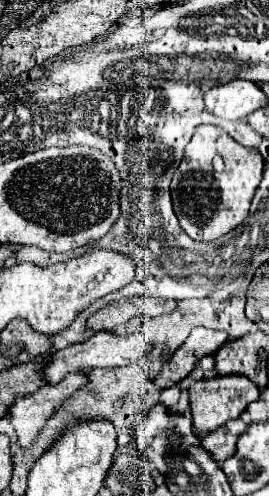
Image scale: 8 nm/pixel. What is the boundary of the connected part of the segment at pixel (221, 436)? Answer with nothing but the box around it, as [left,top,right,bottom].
[201,419,249,463]

